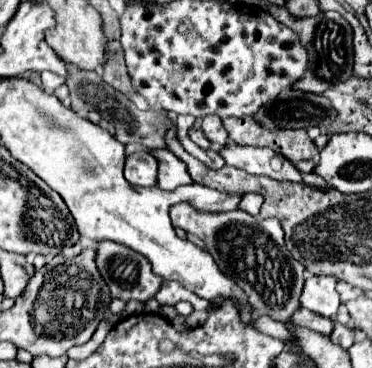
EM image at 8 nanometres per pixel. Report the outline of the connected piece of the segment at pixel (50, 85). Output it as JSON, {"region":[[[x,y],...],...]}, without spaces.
{"region":[[[43,72],[41,74],[41,80],[43,80],[43,88],[47,92],[53,92],[55,88],[59,88],[63,84],[63,78],[59,78],[57,74],[51,74],[51,72]]]}

